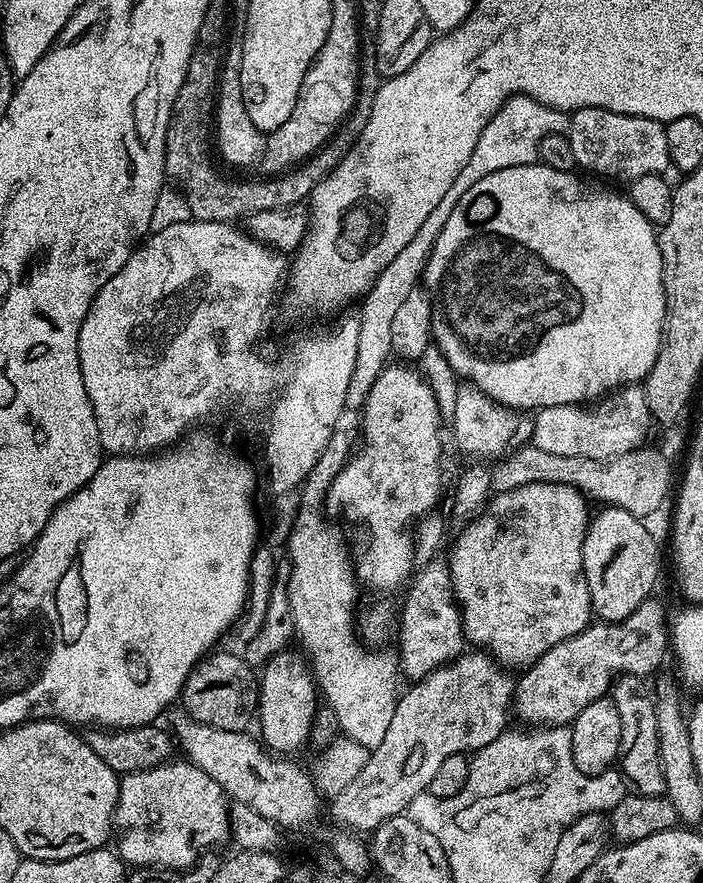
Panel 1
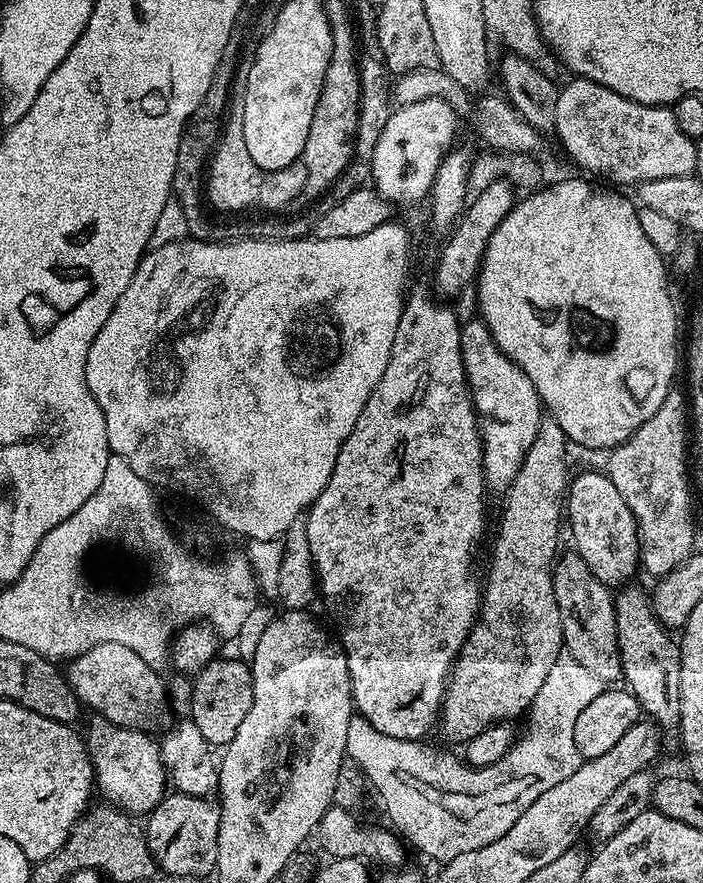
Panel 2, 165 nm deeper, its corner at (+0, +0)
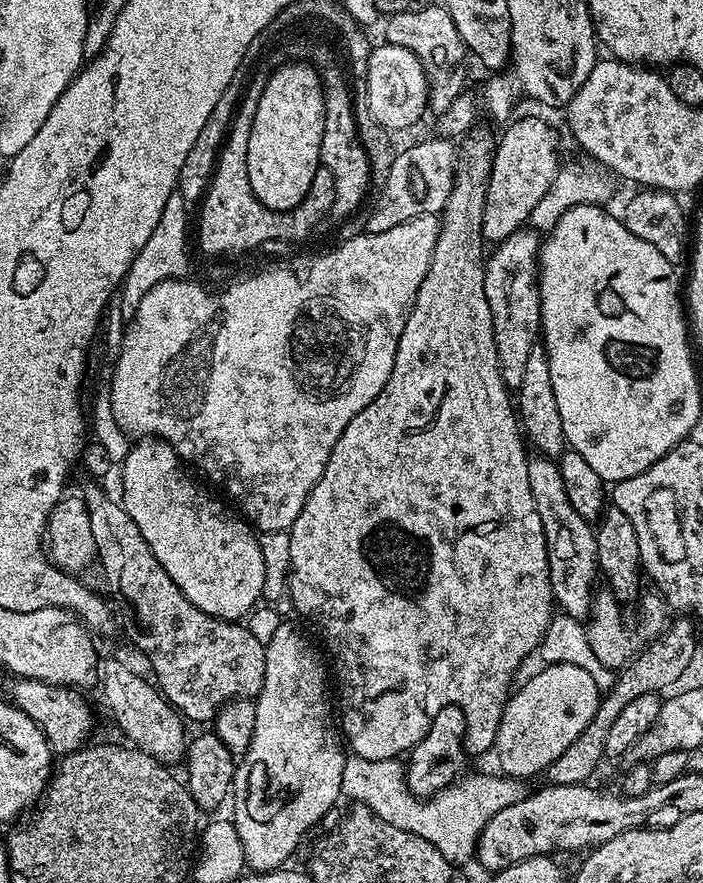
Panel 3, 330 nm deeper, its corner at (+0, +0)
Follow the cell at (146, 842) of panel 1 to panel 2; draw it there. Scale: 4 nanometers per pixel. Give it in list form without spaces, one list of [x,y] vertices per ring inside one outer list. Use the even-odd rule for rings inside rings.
[[[93,715],[88,724],[88,736],[86,732],[86,747],[88,756],[92,760],[92,774],[95,787],[98,789],[107,803],[129,813],[147,814],[153,812],[166,795],[166,787],[169,783],[168,773],[164,769],[163,758],[160,756],[160,744],[152,741],[147,731],[138,728],[123,728],[105,720],[103,716]]]

